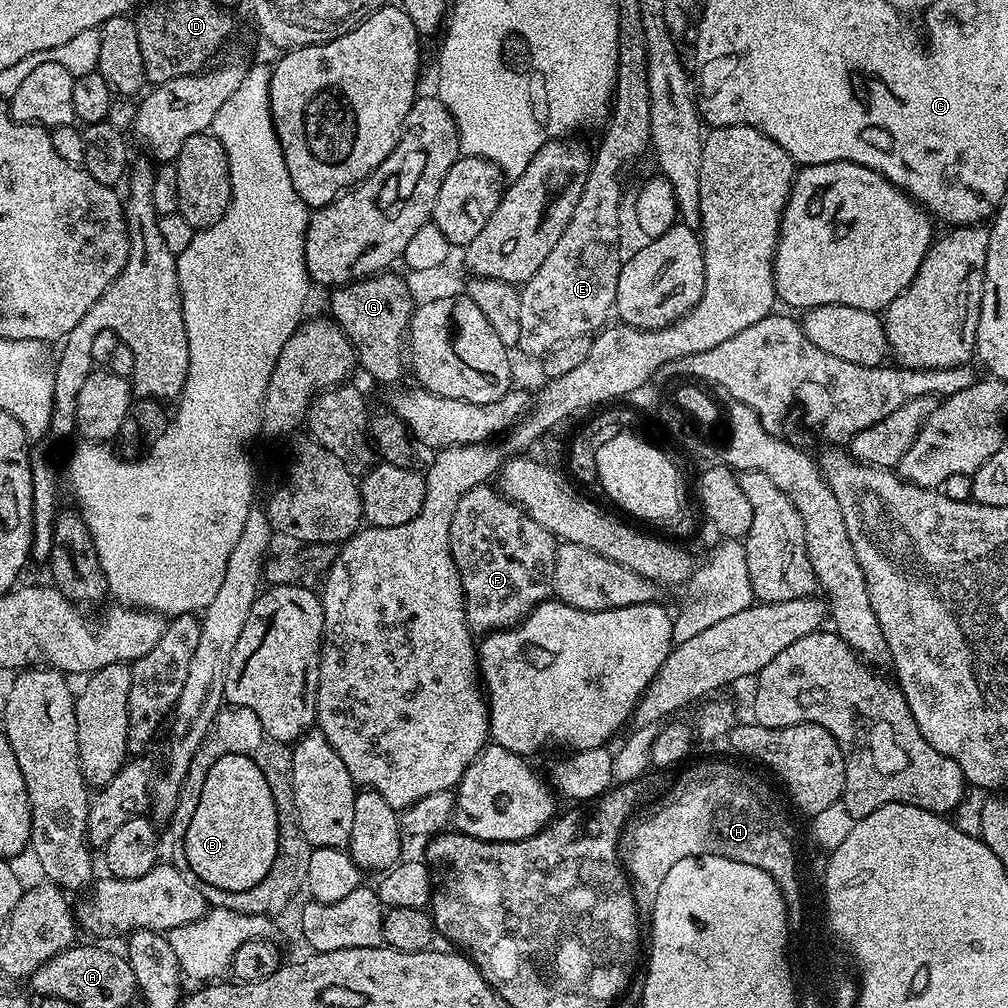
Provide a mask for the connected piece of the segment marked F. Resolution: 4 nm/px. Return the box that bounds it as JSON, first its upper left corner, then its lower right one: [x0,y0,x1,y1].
[450,483,558,634]

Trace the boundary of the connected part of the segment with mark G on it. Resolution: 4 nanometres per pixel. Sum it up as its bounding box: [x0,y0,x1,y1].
[330,270,414,386]

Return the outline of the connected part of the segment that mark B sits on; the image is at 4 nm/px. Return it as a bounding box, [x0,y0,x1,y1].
[182,754,278,892]

